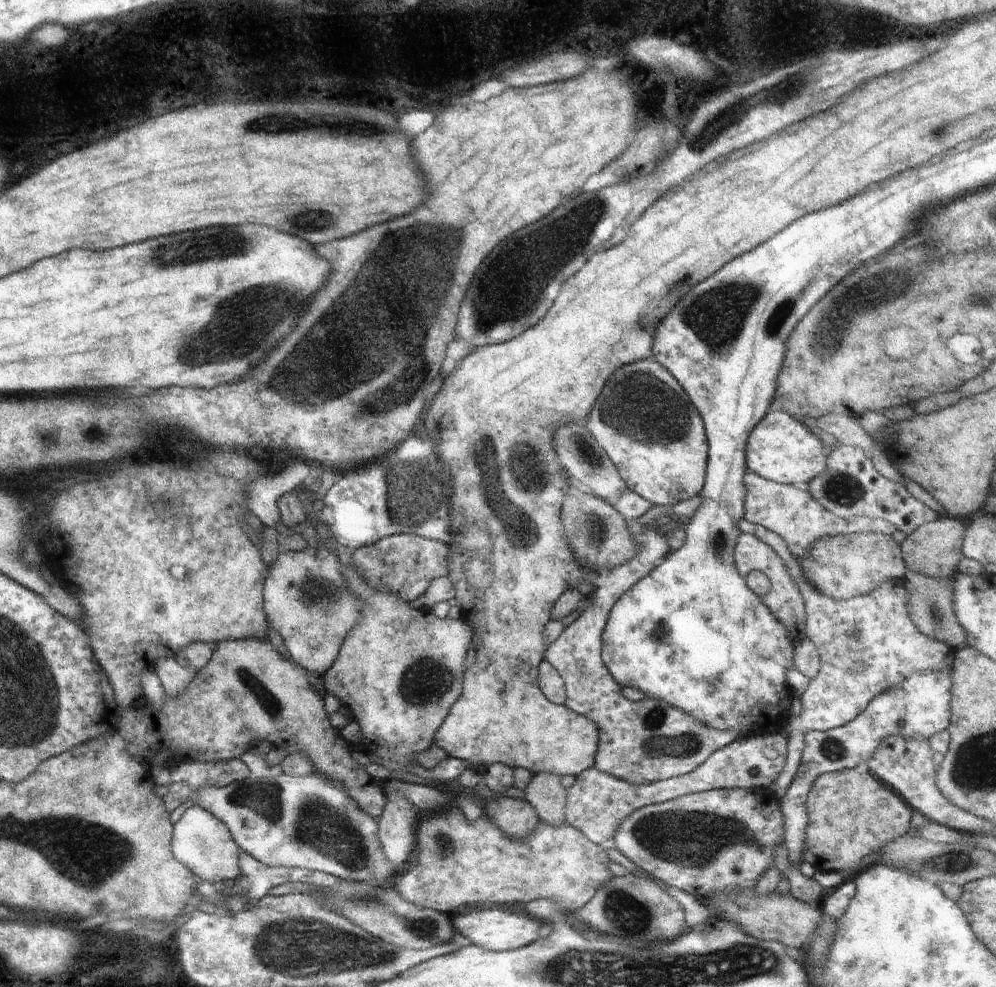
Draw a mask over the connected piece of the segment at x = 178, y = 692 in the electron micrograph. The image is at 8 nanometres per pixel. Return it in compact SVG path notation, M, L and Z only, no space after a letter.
M160 658L156 661L155 672L164 688L165 694L170 698L178 698L188 689L195 674L192 666L180 666L176 658Z

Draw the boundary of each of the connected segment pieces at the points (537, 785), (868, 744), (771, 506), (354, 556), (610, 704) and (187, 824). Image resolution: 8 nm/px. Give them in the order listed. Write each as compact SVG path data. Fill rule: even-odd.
M552 773L532 774L531 781L525 788L525 799L537 812L540 820L550 826L563 826L566 823L565 806L567 804L567 788L563 786L564 779Z
M952 666L938 670L925 670L911 674L898 686L876 695L854 720L827 731L812 731L805 736L805 747L801 765L786 794L780 798L779 807L784 815L785 840L789 864L805 871L809 865L805 860L807 828L809 816L807 798L814 781L824 773L834 773L842 769L854 769L867 762L878 748L880 741L892 735L904 738L930 739L936 732L949 727L951 721L951 698L953 689Z
M747 471L743 476L746 490L743 500L743 517L755 525L763 526L784 539L792 556L799 559L819 538L835 537L852 533L882 533L894 534L896 530L893 524L884 519L840 518L826 510L817 503L806 487L797 485L785 485L762 478L760 475Z
M395 534L370 546L353 549L347 558L351 567L373 588L379 591L391 591L397 597L412 602L435 578L449 574L451 550L443 542L430 540L418 535Z
M639 522L630 523L631 531L641 542L643 548L641 552L625 565L617 566L612 570L602 570L600 582L594 587L592 594L586 599L588 604L585 610L576 618L571 619L570 624L565 630L556 637L549 649L543 656L550 661L560 676L566 682L567 702L570 711L589 718L595 722L599 734L599 744L595 753L595 763L593 768L597 771L612 775L617 779L625 780L636 785L655 783L672 777L679 777L695 768L698 768L712 753L724 748L727 744L738 738L737 733L730 729L721 731L706 726L703 722L697 721L682 710L668 706L666 702L660 700L640 700L640 702L627 700L620 694L621 686L610 676L608 669L605 668L601 657L602 633L614 603L637 581L662 561L668 554L668 540L663 533L649 529Z
M192 805L184 811L180 820L173 824L171 849L174 858L187 866L193 874L215 885L237 877L240 872L239 853L241 848L236 844L228 827L213 814L201 806Z

